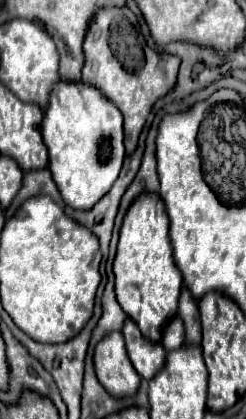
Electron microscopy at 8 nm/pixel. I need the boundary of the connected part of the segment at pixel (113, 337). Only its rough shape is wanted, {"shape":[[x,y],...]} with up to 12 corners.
{"shape":[[121,331],[97,343],[97,379],[111,395],[137,391]]}

